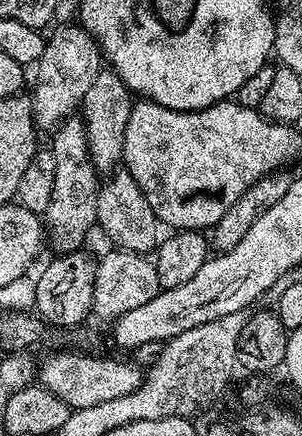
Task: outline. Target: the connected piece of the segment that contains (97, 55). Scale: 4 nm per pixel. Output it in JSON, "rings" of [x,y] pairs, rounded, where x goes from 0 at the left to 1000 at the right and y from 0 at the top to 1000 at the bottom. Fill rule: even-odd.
{"rings":[[[268,55],[175,62],[179,80],[152,87],[152,108],[119,144],[126,172],[113,179],[113,275],[142,300],[166,303],[202,289],[215,271],[248,259],[268,241],[305,183],[344,158],[338,117],[311,85],[285,76]],[[152,296],[152,298],[149,298]]]}

